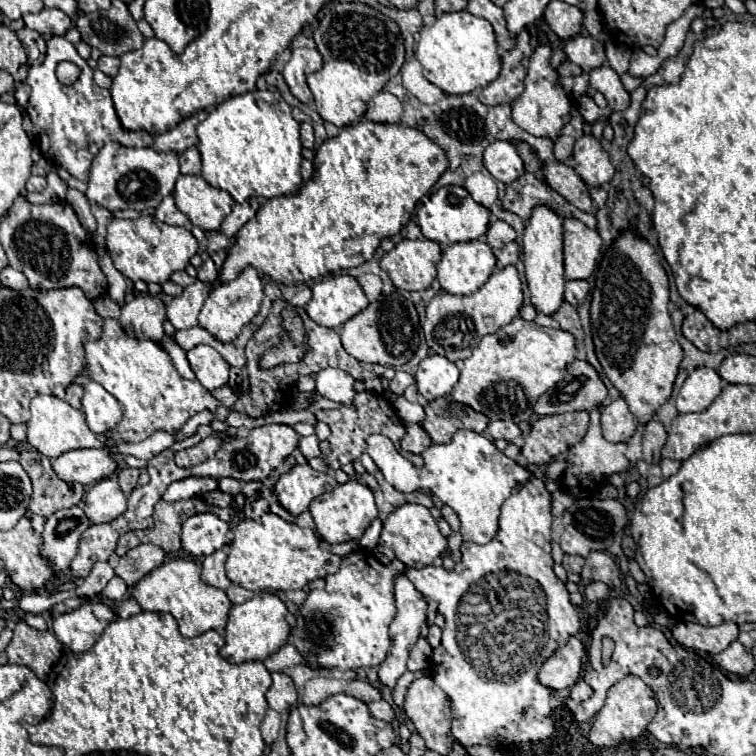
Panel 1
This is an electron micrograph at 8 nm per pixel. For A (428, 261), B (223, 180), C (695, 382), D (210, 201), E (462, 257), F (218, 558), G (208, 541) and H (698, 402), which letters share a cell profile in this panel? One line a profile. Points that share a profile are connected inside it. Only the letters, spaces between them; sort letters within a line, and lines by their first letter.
A
B
C H
D
E
F
G

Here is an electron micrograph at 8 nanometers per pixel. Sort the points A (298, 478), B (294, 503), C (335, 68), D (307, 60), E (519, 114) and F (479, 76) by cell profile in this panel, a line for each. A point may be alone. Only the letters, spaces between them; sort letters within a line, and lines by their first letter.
A B
C
D
E
F

